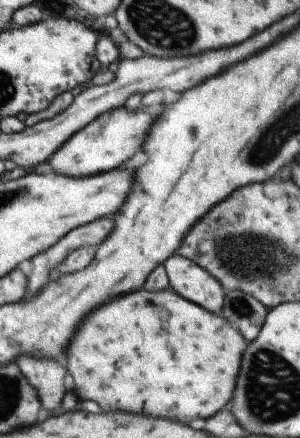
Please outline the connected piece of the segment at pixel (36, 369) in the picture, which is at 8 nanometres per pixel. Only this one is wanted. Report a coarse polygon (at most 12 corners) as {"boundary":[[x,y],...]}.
{"boundary":[[34,357],[16,361],[50,415],[64,397],[64,367]]}

